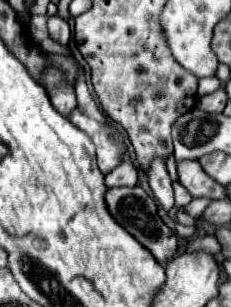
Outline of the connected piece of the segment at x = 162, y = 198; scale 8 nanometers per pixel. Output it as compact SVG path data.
M154 160L154 164L150 164L150 172L146 174L148 174L148 184L152 188L154 198L166 210L170 210L174 206L174 192L172 192L172 180L166 170L166 164L162 160Z

